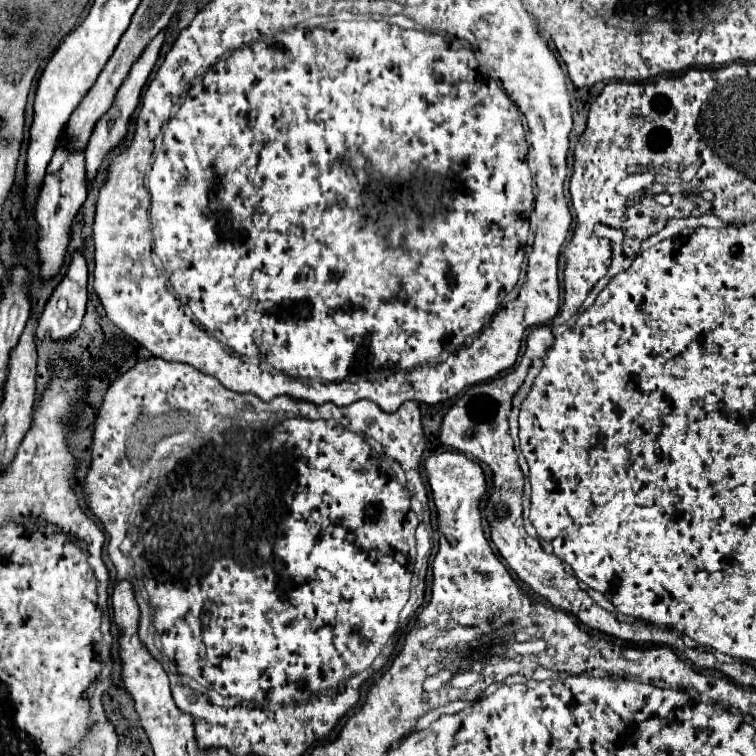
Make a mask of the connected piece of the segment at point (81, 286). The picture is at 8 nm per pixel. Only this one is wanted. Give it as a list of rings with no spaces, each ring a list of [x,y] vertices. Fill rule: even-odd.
[[[75,250],[71,254],[71,264],[63,276],[63,280],[59,282],[59,286],[55,286],[51,298],[45,304],[45,310],[39,318],[37,324],[37,338],[53,338],[53,340],[63,340],[67,336],[71,336],[75,330],[79,330],[83,314],[85,314],[85,304],[87,304],[87,262],[81,250]]]

